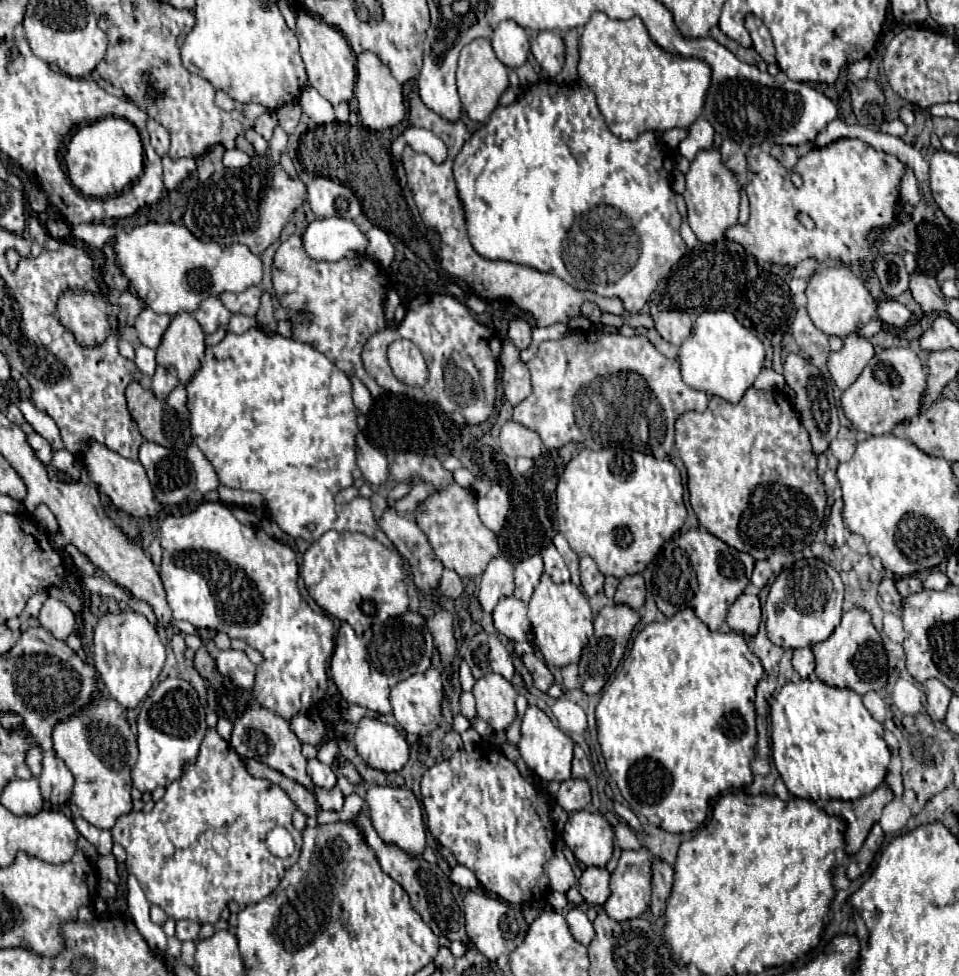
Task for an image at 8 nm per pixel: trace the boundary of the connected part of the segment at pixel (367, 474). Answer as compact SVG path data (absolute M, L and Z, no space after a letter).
M363 433L357 435L355 445L357 445L357 465L364 480L372 485L385 483L389 478L388 459L385 454L373 445L369 445Z

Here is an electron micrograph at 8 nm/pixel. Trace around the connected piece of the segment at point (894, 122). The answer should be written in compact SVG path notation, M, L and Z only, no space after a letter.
M891 119L891 121L885 121L881 125L881 131L889 133L889 135L895 135L895 137L903 137L905 131L907 131L907 127L905 127L905 123L901 119Z

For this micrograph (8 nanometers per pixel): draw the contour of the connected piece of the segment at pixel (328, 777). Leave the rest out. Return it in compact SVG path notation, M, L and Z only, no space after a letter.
M309 759L307 763L307 773L313 779L313 783L317 788L331 789L337 783L337 777L333 773L333 769L325 763L321 763L319 759Z

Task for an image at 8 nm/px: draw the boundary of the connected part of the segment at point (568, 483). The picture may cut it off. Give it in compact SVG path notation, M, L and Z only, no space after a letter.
M581 449L567 463L557 483L557 521L559 533L565 535L571 549L583 557L595 559L603 575L617 579L641 573L657 555L661 545L671 539L685 523L687 509L683 503L683 483L679 469L669 459L655 459L653 455L631 449Z

